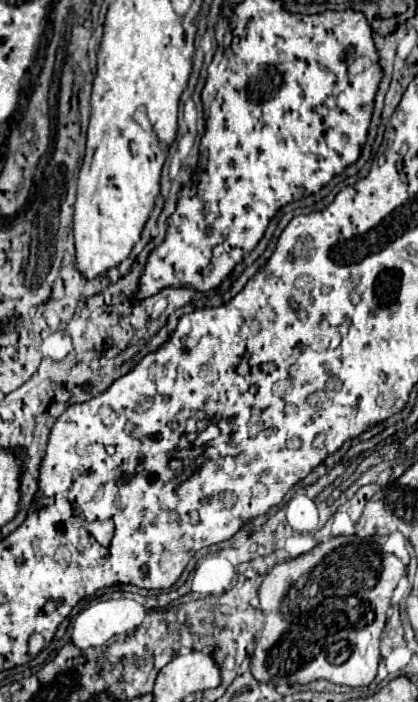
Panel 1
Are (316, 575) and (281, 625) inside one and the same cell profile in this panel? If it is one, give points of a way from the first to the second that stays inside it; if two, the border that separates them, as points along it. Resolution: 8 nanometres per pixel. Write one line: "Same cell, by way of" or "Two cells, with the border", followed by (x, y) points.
Same cell, by way of (295, 602)

